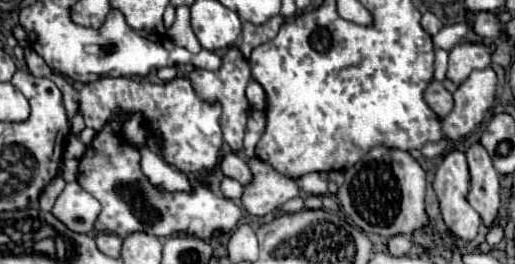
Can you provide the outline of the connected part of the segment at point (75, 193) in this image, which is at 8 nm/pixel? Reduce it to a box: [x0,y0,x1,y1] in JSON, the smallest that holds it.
[51,181,101,233]

